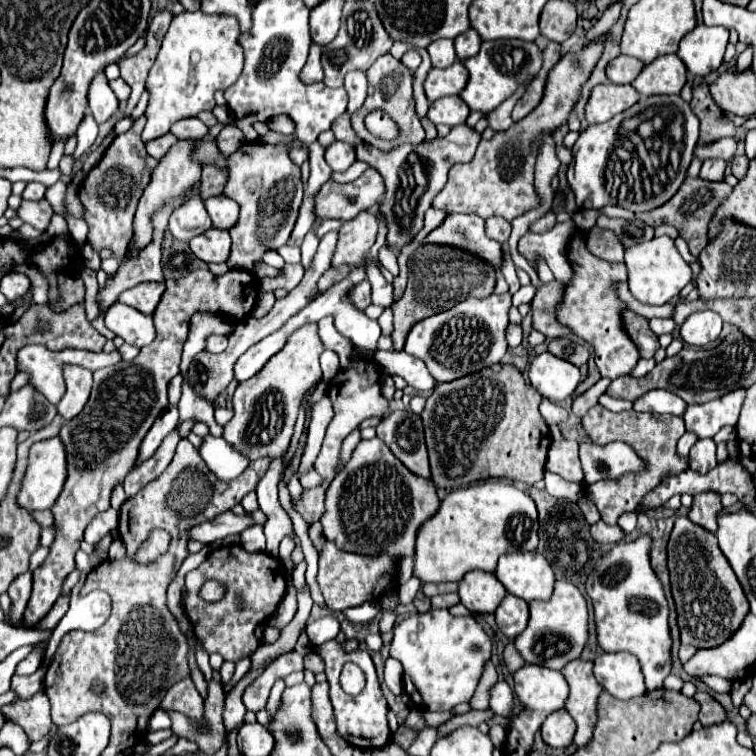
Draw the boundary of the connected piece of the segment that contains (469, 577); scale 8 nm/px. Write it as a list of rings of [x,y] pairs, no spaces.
[[[469,572],[459,584],[461,604],[473,614],[493,614],[501,600],[507,596],[505,586],[489,572]]]

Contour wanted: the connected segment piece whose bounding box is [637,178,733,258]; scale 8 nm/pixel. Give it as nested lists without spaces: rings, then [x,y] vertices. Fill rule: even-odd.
[[[687,178],[681,184],[681,190],[661,208],[645,212],[645,214],[637,214],[637,218],[641,218],[645,224],[671,224],[679,230],[679,234],[685,238],[685,242],[689,244],[689,250],[695,258],[699,258],[701,250],[707,246],[709,242],[709,222],[715,216],[715,210],[727,200],[727,196],[731,194],[731,186],[727,182],[707,182],[701,178]]]

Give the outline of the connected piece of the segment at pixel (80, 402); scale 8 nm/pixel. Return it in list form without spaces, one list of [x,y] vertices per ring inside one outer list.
[[[69,366],[63,376],[65,376],[67,392],[59,402],[57,410],[65,420],[71,420],[77,414],[81,414],[81,410],[89,400],[91,386],[93,386],[93,372],[81,366]]]

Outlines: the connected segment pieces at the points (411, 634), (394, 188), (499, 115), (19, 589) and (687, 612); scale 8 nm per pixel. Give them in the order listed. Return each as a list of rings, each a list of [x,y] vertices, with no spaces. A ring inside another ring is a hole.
[[[447,610],[413,614],[395,626],[391,656],[403,664],[403,686],[409,698],[425,710],[451,710],[455,704],[469,702],[483,664],[491,656],[491,640],[473,616],[451,616]]]
[[[463,124],[451,128],[451,132],[445,138],[435,138],[431,142],[421,142],[417,146],[401,144],[391,152],[381,152],[366,143],[361,143],[355,148],[357,160],[363,160],[375,170],[379,170],[379,174],[385,180],[387,192],[385,200],[381,202],[381,210],[389,222],[387,242],[391,246],[405,246],[413,240],[413,236],[421,230],[425,210],[431,206],[433,198],[443,190],[449,168],[457,162],[471,162],[479,140],[481,136],[473,128],[467,128]]]
[[[521,86],[521,90],[517,90],[517,94],[513,94],[513,98],[509,98],[509,102],[503,102],[495,112],[487,114],[489,128],[493,128],[493,130],[507,130],[513,124],[513,120],[511,120],[511,106],[515,106],[515,102],[523,96],[523,92],[525,92],[525,86]]]
[[[28,570],[26,573],[19,575],[9,586],[7,591],[13,602],[13,610],[11,610],[11,618],[15,626],[21,626],[21,614],[27,606],[32,592],[33,572]]]
[[[679,516],[669,538],[669,574],[681,628],[681,644],[713,648],[725,642],[749,612],[749,602],[733,574],[729,560],[717,546],[717,536]]]

